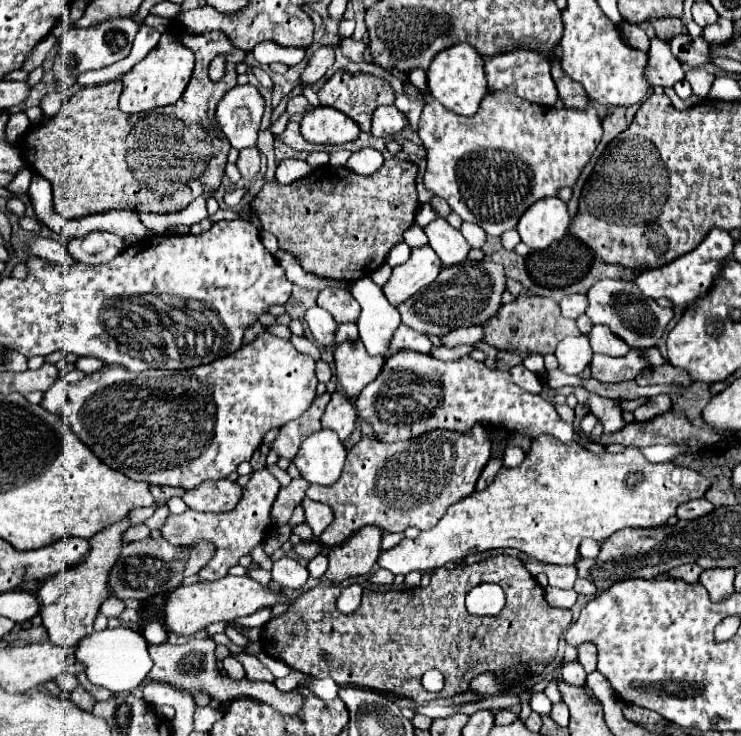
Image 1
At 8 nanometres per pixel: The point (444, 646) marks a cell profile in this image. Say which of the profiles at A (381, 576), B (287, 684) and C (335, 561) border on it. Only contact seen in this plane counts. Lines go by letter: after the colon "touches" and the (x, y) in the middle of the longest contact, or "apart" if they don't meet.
A: touches (383, 586)
B: touches (301, 672)
C: touches (333, 582)

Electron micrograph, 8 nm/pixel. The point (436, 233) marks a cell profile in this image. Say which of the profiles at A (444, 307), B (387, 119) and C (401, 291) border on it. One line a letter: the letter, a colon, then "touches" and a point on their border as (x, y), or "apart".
A: touches (455, 264)
B: apart
C: touches (436, 253)

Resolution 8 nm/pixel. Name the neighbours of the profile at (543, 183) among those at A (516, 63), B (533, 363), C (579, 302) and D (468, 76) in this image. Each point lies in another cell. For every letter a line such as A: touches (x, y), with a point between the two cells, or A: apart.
A: touches (520, 97)
B: apart
C: apart
D: touches (457, 112)

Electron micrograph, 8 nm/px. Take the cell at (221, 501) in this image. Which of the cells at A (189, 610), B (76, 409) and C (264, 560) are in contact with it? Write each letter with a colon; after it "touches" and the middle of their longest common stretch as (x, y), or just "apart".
A: apart
B: touches (205, 480)
C: apart

